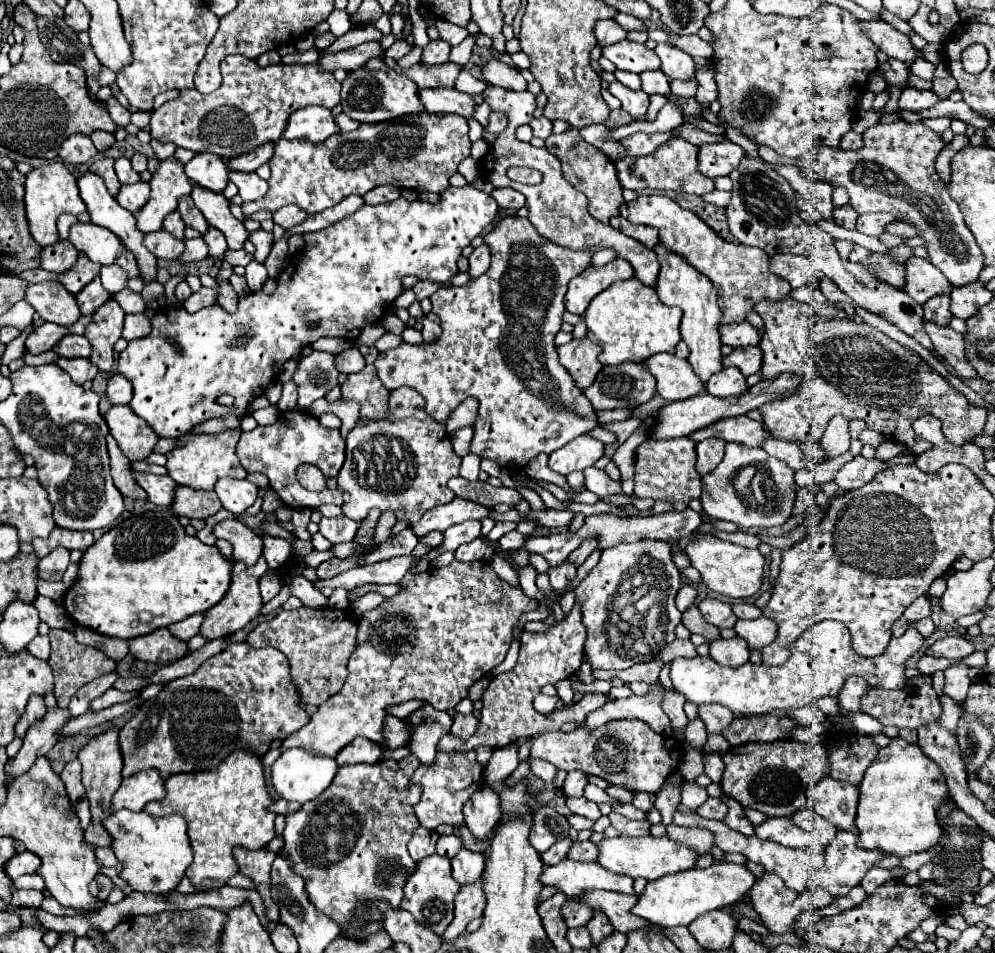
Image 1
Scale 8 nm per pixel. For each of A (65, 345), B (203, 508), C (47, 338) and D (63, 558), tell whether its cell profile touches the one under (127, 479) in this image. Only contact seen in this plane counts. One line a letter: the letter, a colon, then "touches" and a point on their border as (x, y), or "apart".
A: apart
B: apart
C: apart
D: apart

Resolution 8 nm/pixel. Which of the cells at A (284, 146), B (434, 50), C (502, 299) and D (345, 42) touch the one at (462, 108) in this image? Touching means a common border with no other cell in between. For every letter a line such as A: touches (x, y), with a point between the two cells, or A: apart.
A: touches (447, 113)
B: apart
C: apart
D: apart

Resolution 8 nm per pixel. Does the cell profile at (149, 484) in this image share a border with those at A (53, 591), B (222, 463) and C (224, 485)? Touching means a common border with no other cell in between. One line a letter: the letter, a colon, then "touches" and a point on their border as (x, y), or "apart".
A: apart
B: touches (173, 479)
C: apart

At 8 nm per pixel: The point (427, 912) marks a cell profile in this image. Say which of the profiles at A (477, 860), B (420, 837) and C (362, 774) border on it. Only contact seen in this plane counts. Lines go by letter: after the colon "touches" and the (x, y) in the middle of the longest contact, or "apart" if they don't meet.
A: touches (453, 876)
B: touches (425, 857)
C: touches (402, 891)

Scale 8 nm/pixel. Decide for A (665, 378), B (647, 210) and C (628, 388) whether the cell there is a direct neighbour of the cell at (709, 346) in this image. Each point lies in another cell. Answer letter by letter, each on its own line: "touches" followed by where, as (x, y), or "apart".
A: touches (695, 371)
B: touches (699, 272)
C: apart

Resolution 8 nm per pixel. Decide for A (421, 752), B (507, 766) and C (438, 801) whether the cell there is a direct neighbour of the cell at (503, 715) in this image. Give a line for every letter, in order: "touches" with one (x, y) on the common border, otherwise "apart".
A: touches (441, 739)
B: touches (504, 746)
C: touches (456, 750)

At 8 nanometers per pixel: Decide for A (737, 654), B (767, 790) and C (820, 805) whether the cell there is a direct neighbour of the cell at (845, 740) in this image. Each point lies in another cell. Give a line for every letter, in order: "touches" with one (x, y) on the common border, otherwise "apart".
A: apart
B: touches (828, 762)
C: touches (843, 780)

